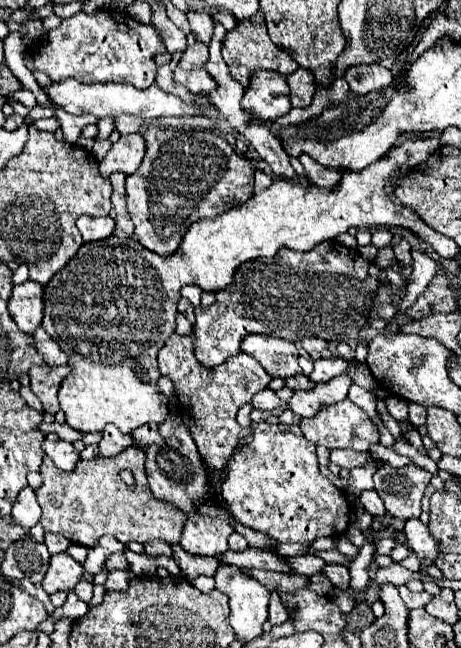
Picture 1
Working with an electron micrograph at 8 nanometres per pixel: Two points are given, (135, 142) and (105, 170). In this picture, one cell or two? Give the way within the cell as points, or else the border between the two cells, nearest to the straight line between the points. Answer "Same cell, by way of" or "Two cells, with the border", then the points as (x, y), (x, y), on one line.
Same cell, by way of (120, 165)

